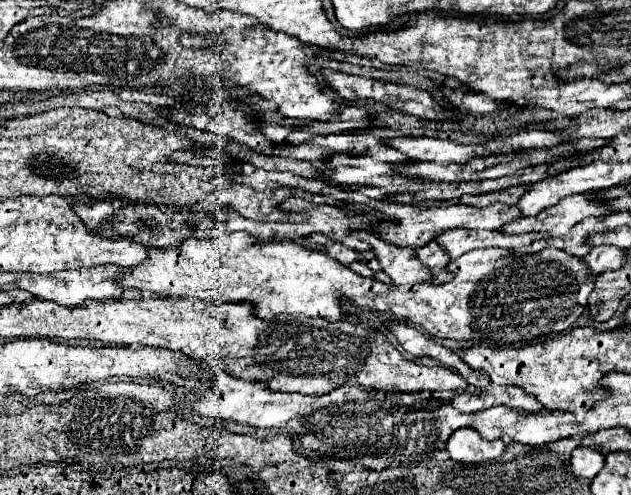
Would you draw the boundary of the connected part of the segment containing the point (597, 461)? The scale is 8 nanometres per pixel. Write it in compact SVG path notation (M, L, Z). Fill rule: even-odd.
M576 447L570 455L570 471L576 477L594 479L604 465L604 455L592 447Z

